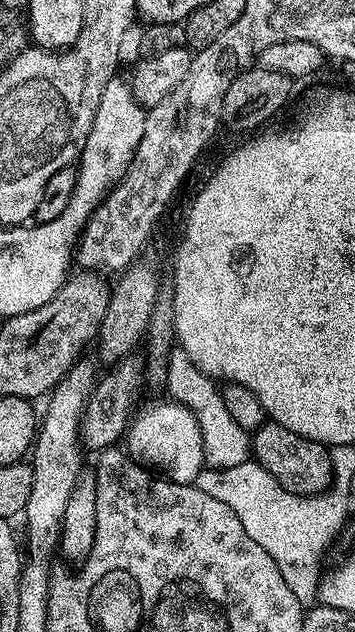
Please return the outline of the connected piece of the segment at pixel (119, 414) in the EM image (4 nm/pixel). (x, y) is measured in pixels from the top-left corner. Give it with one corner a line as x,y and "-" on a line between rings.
139,353
127,355
114,363
108,371
111,371
108,375
98,376
95,388
87,396
87,410
83,412
81,442
84,448
92,453
106,451
126,436
133,412
136,410
135,398
139,395
139,382
142,384
145,379
144,356

